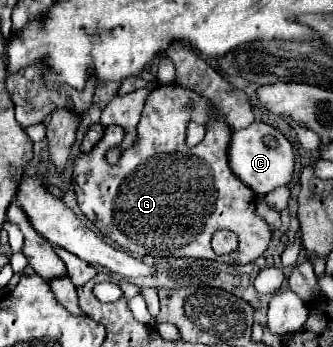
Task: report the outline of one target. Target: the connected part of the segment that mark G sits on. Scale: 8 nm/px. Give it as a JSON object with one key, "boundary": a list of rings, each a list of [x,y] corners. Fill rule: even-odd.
{"boundary":[[[158,86],[158,88],[154,88],[154,90],[148,94],[146,106],[144,106],[144,110],[142,110],[142,118],[140,118],[136,130],[138,130],[138,142],[134,144],[134,148],[124,150],[124,152],[120,154],[120,160],[118,160],[116,164],[110,164],[110,162],[106,160],[106,152],[108,152],[110,148],[120,146],[120,142],[122,142],[122,138],[124,138],[124,128],[120,128],[120,126],[108,126],[106,132],[104,132],[104,138],[94,146],[94,150],[88,152],[88,154],[82,154],[82,156],[76,160],[76,164],[74,164],[74,182],[76,182],[76,184],[74,184],[74,192],[76,192],[78,206],[80,206],[80,210],[84,212],[84,216],[98,226],[98,230],[100,230],[102,234],[106,234],[108,238],[112,238],[112,240],[114,240],[116,244],[120,244],[124,250],[128,250],[128,252],[132,252],[132,254],[138,254],[138,256],[144,256],[144,254],[148,254],[148,252],[168,252],[168,254],[150,254],[150,256],[188,256],[188,258],[208,258],[208,260],[216,260],[218,256],[216,256],[216,252],[212,250],[210,240],[212,240],[212,234],[214,234],[216,230],[226,228],[226,230],[232,230],[232,232],[238,236],[238,248],[236,248],[236,252],[232,252],[232,254],[228,254],[228,256],[220,256],[220,262],[230,262],[230,264],[248,264],[248,262],[256,260],[256,258],[268,248],[270,238],[272,238],[272,230],[270,230],[270,226],[256,214],[256,194],[254,194],[238,176],[234,176],[234,172],[232,172],[230,166],[228,166],[228,154],[226,154],[226,150],[228,150],[228,140],[230,140],[230,136],[232,136],[232,130],[226,126],[224,118],[214,118],[214,116],[212,116],[210,104],[208,104],[206,98],[202,98],[202,96],[198,96],[196,92],[192,92],[192,90],[188,90],[188,88],[182,88],[182,86]],[[188,122],[202,122],[202,124],[206,122],[206,136],[204,136],[204,140],[202,140],[200,144],[192,146],[192,148],[186,144],[186,128],[188,128]]]}

